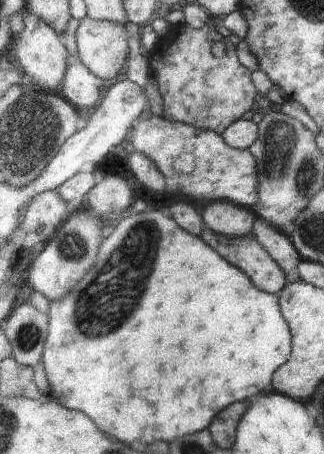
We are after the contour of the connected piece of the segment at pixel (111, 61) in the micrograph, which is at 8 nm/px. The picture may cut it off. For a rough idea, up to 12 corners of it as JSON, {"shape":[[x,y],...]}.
{"shape":[[86,16],[80,60],[104,80],[130,56],[127,24]]}

